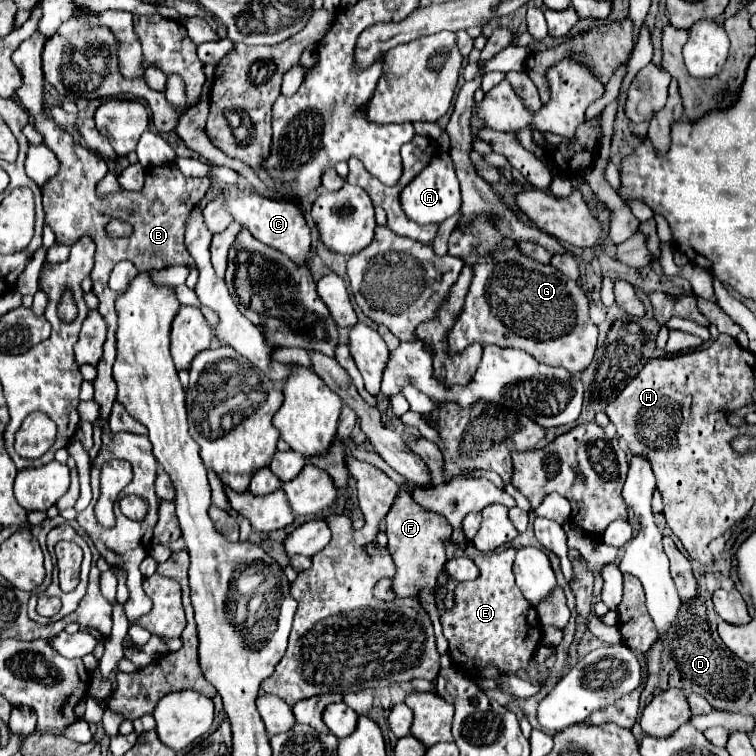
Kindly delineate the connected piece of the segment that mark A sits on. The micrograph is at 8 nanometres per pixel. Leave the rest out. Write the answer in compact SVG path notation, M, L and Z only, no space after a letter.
M437 153L429 161L429 165L399 193L399 203L401 203L401 209L407 213L407 217L417 225L433 225L433 223L439 225L445 219L453 217L457 211L461 211L461 205L463 205L461 189L449 155Z

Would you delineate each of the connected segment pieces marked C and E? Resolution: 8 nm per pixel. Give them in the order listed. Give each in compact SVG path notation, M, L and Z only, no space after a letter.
M251 193L251 195L241 195L241 197L239 195L237 197L225 197L225 209L229 211L229 215L235 221L245 225L257 237L257 241L285 253L297 265L307 265L309 251L311 251L311 229L305 221L303 213L295 205L277 203L277 201L265 199L257 193Z
M511 547L495 553L481 553L475 559L479 577L455 587L455 609L441 617L443 635L449 641L449 655L455 667L469 677L477 677L477 671L487 663L497 665L501 673L525 669L541 641L537 611L523 597L511 571L515 553L517 551Z

